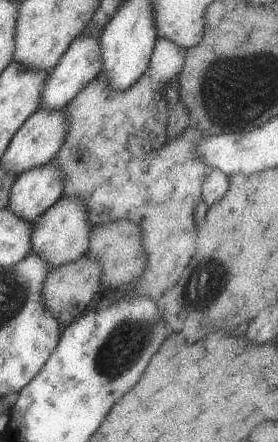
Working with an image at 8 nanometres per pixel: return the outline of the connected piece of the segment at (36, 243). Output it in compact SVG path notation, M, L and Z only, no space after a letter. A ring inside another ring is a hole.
M64 196L32 224L32 253L42 256L51 269L74 262L88 253L88 240L93 226L88 220L88 208L80 196Z

